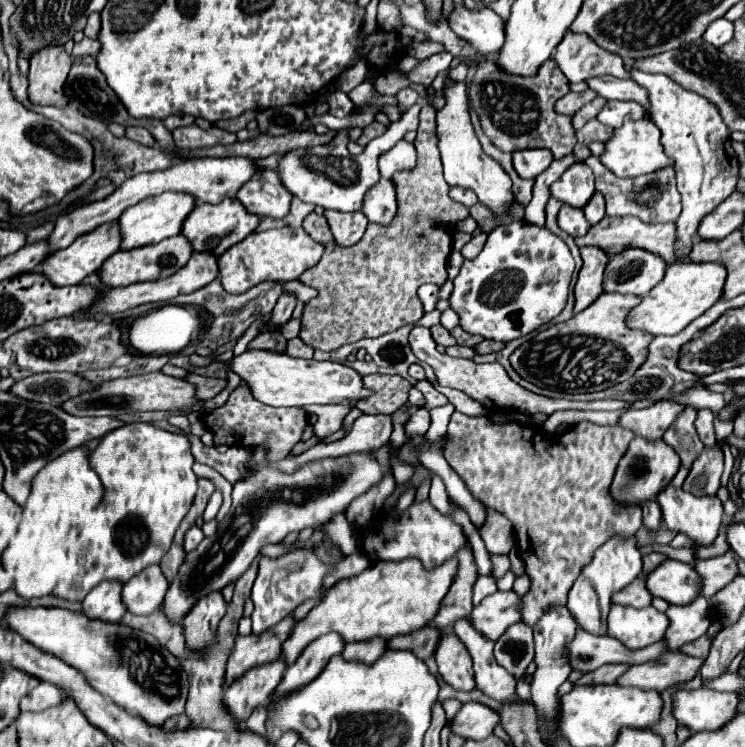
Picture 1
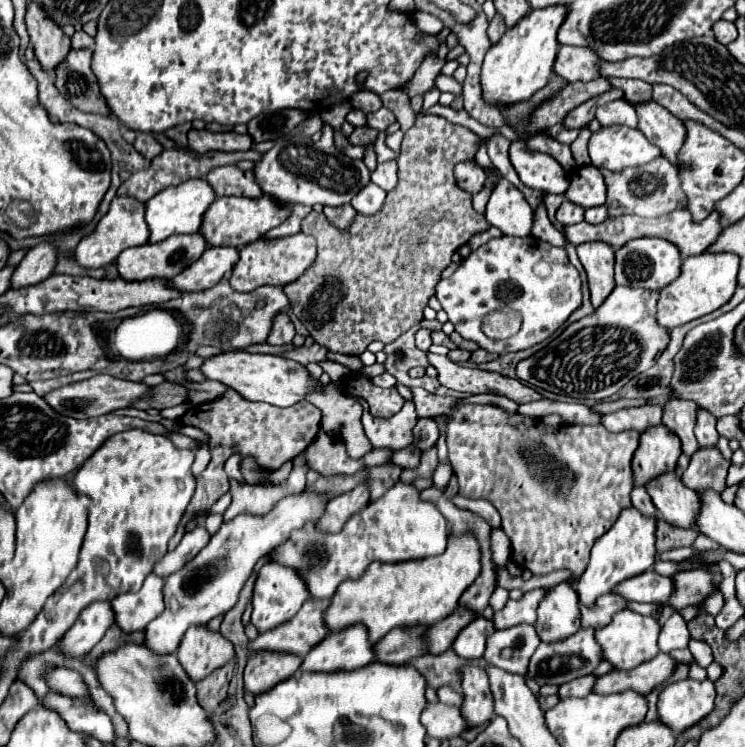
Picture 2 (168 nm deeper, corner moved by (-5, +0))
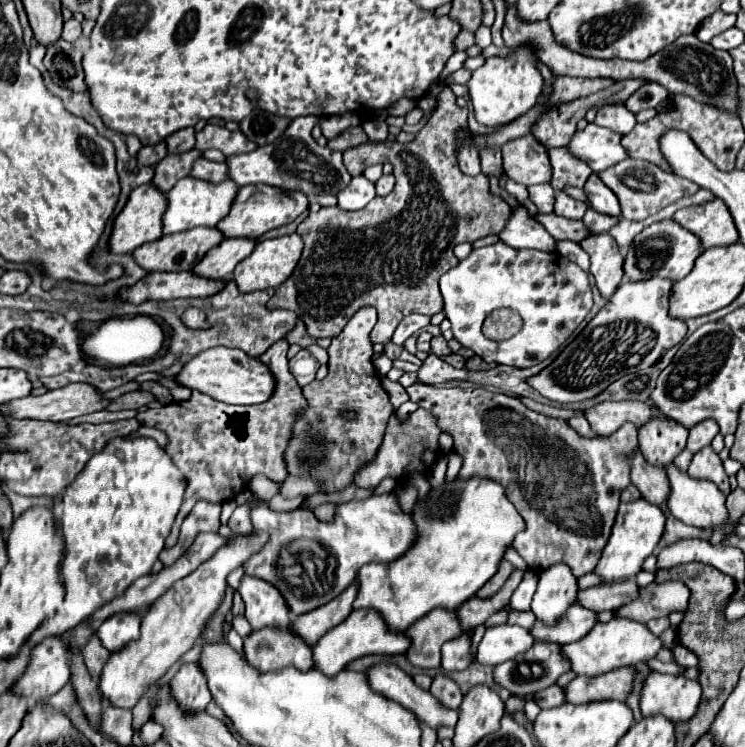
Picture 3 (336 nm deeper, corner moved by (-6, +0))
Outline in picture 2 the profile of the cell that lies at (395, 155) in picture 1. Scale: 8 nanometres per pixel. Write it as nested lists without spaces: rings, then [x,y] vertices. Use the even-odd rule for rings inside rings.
[[[397,158],[378,164],[372,173],[372,181],[386,192],[390,192],[398,182]]]

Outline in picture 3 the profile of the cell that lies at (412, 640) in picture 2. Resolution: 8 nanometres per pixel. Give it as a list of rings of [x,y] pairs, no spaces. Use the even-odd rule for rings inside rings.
[[[437,607],[427,617],[419,619],[419,623],[411,625],[405,633],[411,637],[407,659],[421,669],[439,669],[443,643],[461,637],[463,629],[457,611]]]

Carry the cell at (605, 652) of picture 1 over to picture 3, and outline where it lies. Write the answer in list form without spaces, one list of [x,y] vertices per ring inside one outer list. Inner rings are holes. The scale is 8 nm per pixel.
[[[533,643],[529,651],[499,663],[493,669],[493,681],[513,695],[531,695],[553,685],[561,673],[567,673],[567,663],[559,659],[559,645]]]

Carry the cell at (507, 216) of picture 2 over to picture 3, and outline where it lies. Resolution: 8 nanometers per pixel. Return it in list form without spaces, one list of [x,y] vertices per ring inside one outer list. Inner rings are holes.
[[[523,207],[511,213],[511,219],[499,233],[499,239],[515,249],[537,249],[547,253],[557,251],[555,239],[551,239],[551,235],[547,235],[547,231],[543,231],[543,227],[539,227]]]

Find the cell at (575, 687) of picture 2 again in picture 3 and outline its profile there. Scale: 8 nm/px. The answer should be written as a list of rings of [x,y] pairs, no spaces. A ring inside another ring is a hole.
[[[551,685],[551,687],[543,689],[543,691],[537,691],[537,693],[533,695],[533,701],[535,701],[541,709],[559,707],[559,705],[565,703],[565,701],[563,701],[563,691],[561,691],[561,687],[557,687],[557,685]]]

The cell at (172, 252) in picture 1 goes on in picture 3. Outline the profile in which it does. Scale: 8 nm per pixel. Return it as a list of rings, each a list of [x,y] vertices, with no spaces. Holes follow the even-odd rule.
[[[195,227],[195,229],[187,229],[183,233],[171,233],[171,235],[163,235],[157,241],[145,243],[141,247],[137,247],[133,251],[133,257],[137,261],[139,267],[143,267],[147,273],[153,271],[189,271],[193,269],[203,255],[213,249],[217,243],[223,241],[223,233],[219,229],[211,229],[211,227]]]

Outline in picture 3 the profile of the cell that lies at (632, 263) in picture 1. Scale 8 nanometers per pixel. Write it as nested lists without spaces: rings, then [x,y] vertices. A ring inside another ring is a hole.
[[[663,219],[657,221],[653,225],[649,225],[647,229],[643,229],[631,243],[627,257],[625,257],[625,277],[629,281],[643,281],[643,279],[651,279],[651,277],[665,277],[671,281],[679,281],[685,275],[691,273],[695,259],[701,255],[703,247],[701,241],[687,231],[685,227],[681,227],[675,219]]]

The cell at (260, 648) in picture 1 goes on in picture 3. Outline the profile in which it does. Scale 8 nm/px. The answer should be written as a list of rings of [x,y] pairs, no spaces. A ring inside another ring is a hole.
[[[353,581],[339,597],[335,597],[331,603],[301,615],[293,621],[295,631],[309,643],[313,645],[321,635],[325,635],[329,629],[337,627],[341,621],[345,621],[349,617],[349,613],[353,611],[353,601],[357,597],[357,581]]]

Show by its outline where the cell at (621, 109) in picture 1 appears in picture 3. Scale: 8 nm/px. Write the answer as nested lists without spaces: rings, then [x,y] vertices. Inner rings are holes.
[[[603,105],[593,121],[599,127],[607,127],[619,135],[627,135],[635,127],[635,115],[625,105]]]

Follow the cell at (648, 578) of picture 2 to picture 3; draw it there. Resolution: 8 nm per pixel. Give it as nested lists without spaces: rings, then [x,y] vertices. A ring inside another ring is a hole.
[[[625,581],[625,583],[615,583],[615,585],[599,585],[599,587],[589,587],[589,589],[579,589],[577,591],[577,603],[585,609],[591,611],[615,611],[623,603],[629,603],[639,595],[639,587],[635,581]]]

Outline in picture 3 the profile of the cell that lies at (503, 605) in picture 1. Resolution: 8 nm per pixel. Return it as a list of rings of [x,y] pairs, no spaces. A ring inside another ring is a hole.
[[[467,633],[451,643],[443,645],[443,659],[441,659],[441,667],[443,671],[451,673],[451,671],[461,671],[467,669],[471,663],[471,655],[469,655],[469,645],[471,639],[467,637]]]

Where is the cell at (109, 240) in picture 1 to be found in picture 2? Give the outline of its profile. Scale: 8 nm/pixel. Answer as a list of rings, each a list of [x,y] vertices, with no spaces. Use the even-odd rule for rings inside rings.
[[[114,197],[108,213],[98,221],[96,229],[80,239],[72,251],[72,259],[84,269],[102,269],[116,261],[116,257],[128,249],[138,247],[148,241],[148,227],[144,221],[144,205],[132,197]]]

